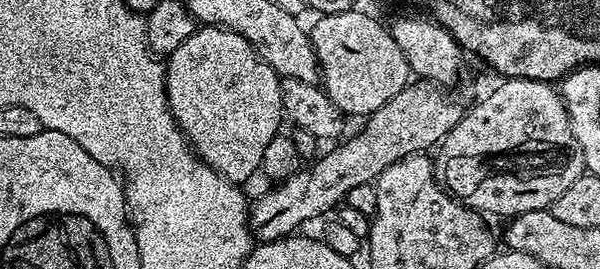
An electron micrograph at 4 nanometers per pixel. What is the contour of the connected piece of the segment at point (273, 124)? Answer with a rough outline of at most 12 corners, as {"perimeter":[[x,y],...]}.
{"perimeter":[[230,28],[165,61],[199,160],[245,185],[284,124],[282,82]]}

